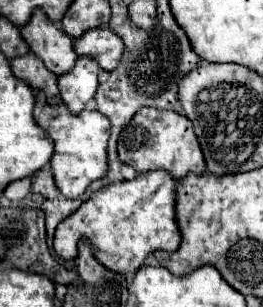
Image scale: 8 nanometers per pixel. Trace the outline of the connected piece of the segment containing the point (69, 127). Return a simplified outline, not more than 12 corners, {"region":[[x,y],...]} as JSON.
{"region":[[34,105],[54,141],[50,165],[64,197],[78,199],[108,171],[110,123],[84,109]]}

